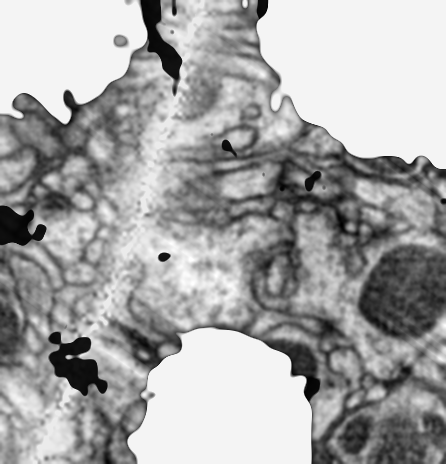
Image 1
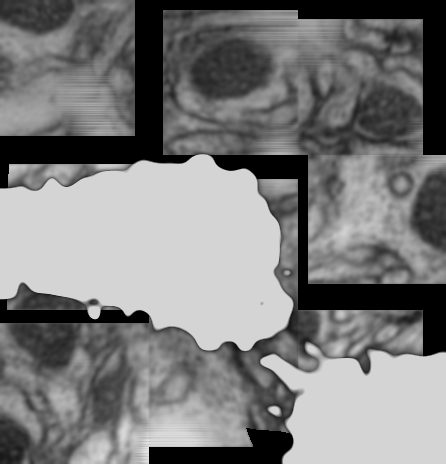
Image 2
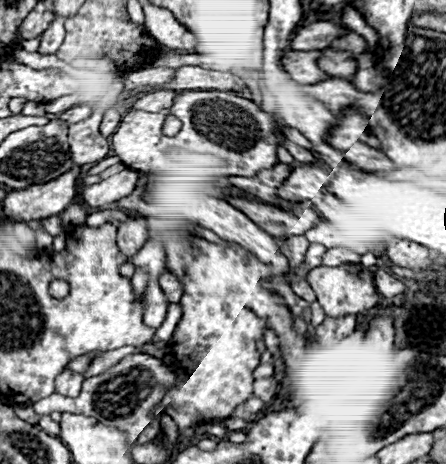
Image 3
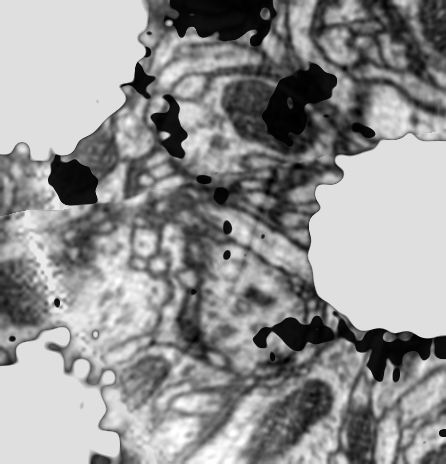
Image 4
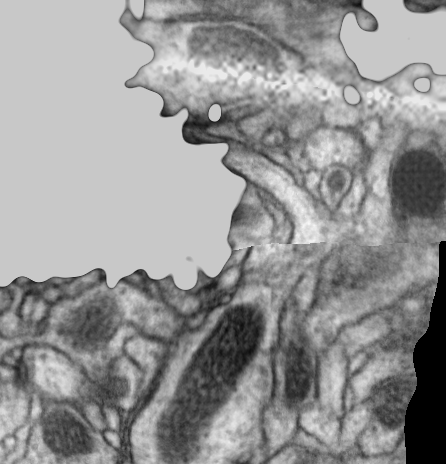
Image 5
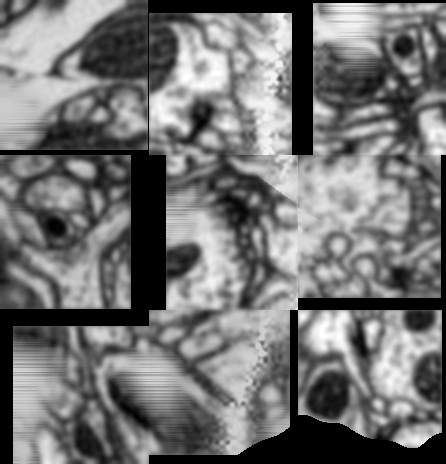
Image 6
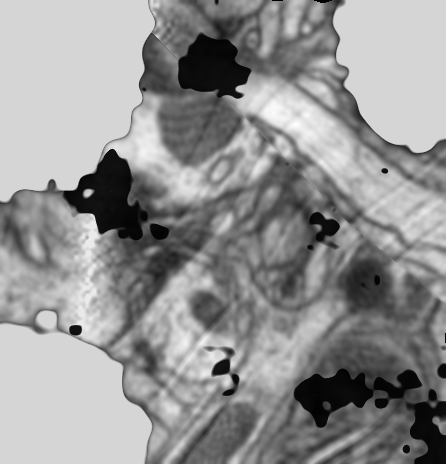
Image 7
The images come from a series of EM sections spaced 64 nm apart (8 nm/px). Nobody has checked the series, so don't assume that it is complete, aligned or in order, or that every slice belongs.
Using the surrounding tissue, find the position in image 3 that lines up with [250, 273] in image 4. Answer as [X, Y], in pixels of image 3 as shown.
[239, 273]

